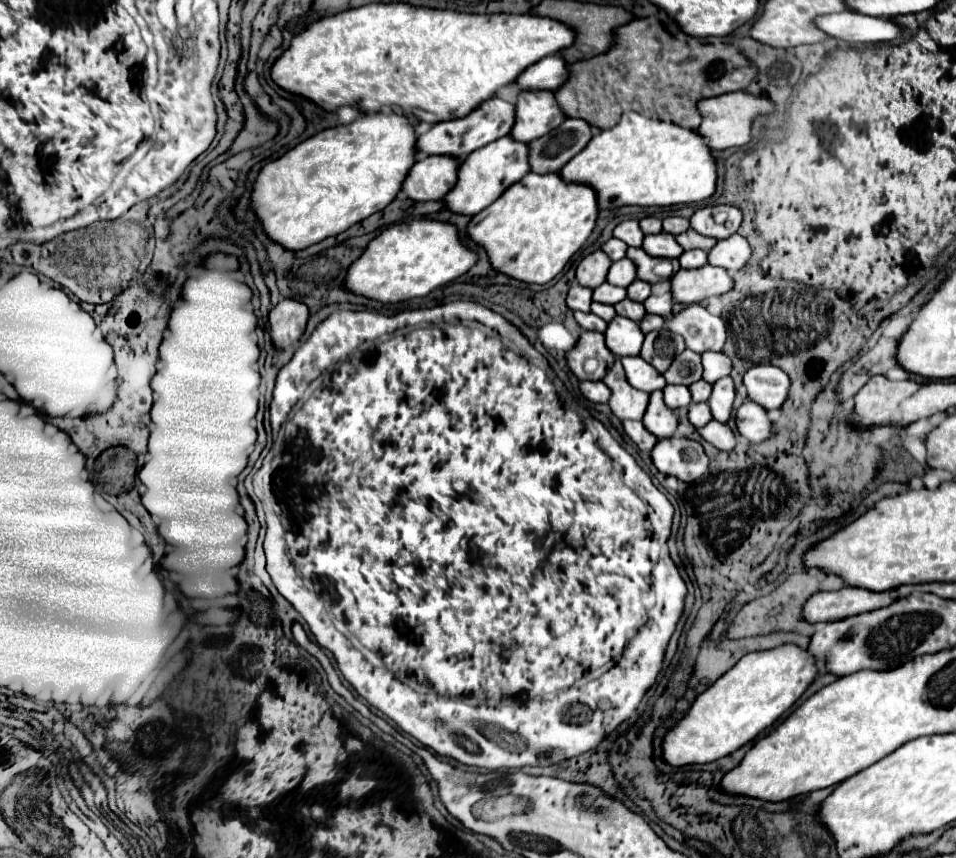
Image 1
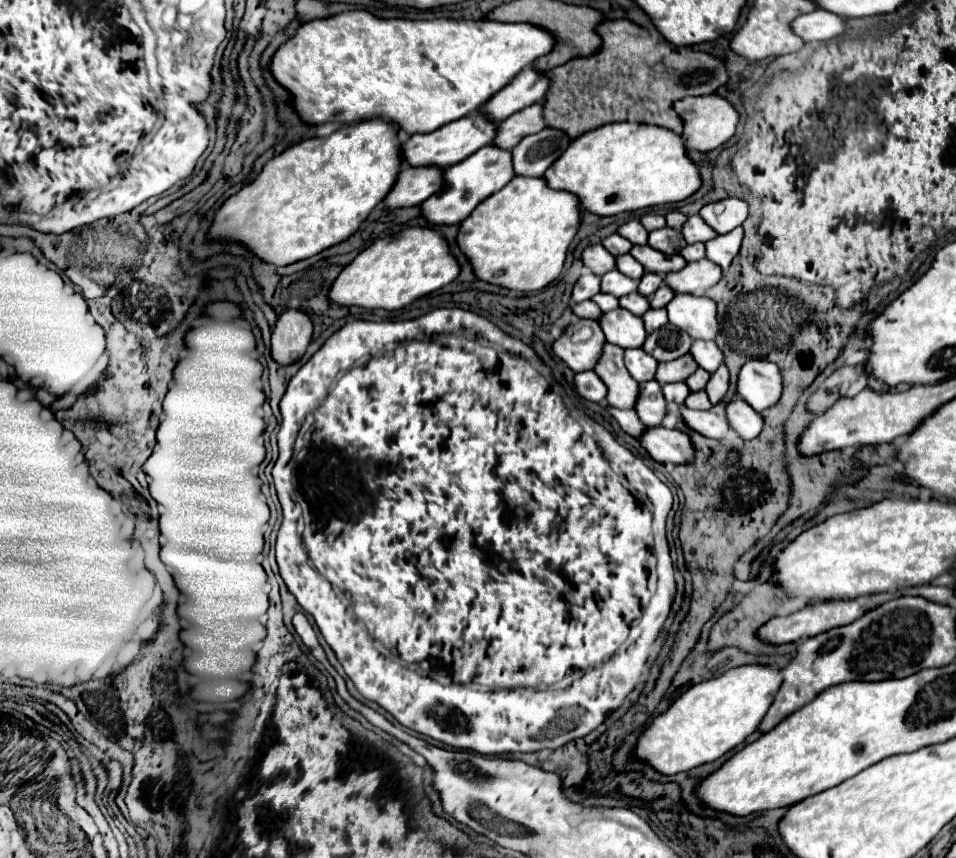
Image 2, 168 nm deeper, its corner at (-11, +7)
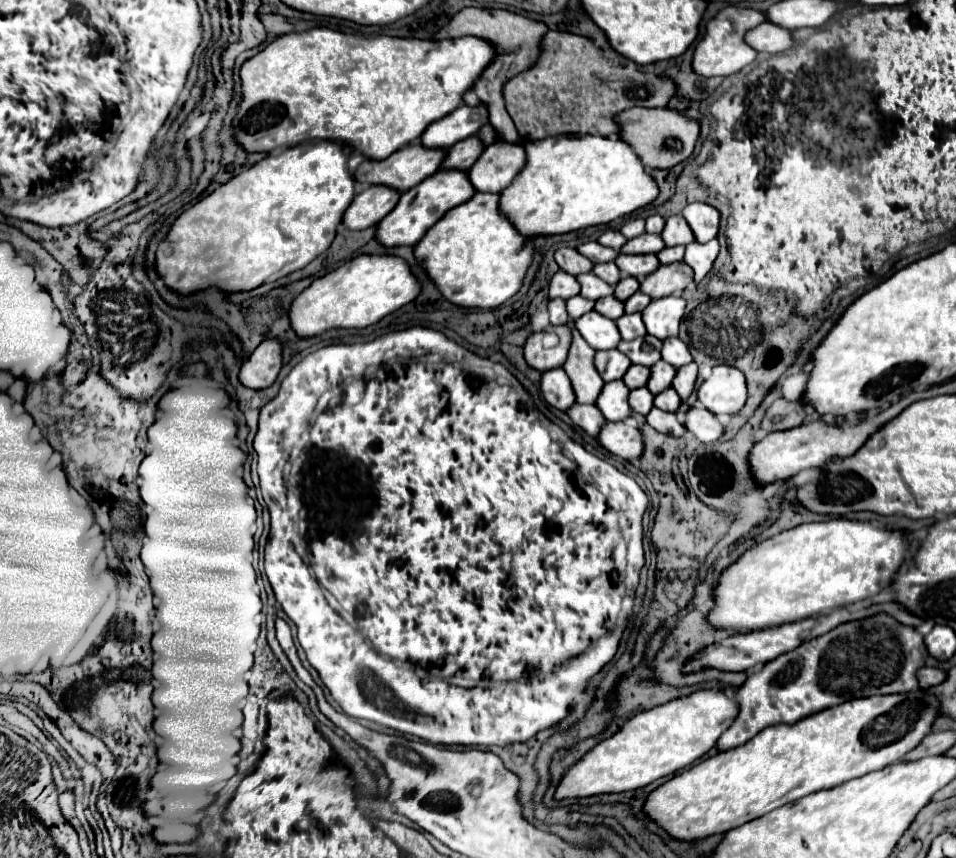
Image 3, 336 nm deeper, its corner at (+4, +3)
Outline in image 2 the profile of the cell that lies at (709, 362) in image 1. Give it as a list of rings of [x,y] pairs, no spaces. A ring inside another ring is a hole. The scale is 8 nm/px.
[[[694,340],[690,346],[690,354],[696,364],[706,372],[712,372],[716,370],[716,366],[722,366],[722,354],[712,340]]]

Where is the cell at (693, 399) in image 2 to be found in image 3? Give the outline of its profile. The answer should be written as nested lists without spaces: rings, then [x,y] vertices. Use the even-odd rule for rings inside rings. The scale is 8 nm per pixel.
[[[669,388],[669,390],[663,390],[661,394],[655,396],[655,406],[665,412],[677,412],[681,406],[681,398],[673,388]]]

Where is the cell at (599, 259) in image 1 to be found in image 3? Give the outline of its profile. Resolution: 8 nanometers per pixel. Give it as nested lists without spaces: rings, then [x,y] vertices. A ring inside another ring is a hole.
[[[559,248],[555,252],[555,260],[559,264],[559,268],[571,276],[579,276],[583,272],[591,272],[593,264],[589,262],[589,258],[581,256],[575,248]]]

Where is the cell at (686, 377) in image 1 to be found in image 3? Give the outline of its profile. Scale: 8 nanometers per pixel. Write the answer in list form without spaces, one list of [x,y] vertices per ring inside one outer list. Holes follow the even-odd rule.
[[[631,366],[631,368],[627,370],[627,374],[623,376],[623,382],[625,382],[631,390],[645,386],[645,382],[649,382],[649,368],[647,368],[647,366]]]

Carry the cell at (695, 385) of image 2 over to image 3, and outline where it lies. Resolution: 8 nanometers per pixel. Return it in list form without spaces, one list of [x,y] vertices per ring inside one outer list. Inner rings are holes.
[[[659,360],[655,366],[651,366],[651,378],[649,378],[649,382],[647,382],[647,388],[649,388],[653,394],[659,394],[661,390],[671,388],[673,374],[677,374],[675,368],[669,366],[667,362]]]

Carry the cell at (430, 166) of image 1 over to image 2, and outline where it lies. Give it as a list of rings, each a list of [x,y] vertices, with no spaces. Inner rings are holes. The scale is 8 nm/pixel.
[[[402,166],[392,190],[386,194],[382,204],[386,210],[418,206],[436,190],[442,190],[442,170]]]

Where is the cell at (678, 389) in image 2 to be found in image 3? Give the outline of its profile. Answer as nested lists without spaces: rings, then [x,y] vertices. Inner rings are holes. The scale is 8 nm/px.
[[[637,388],[637,390],[633,390],[631,394],[629,394],[629,404],[631,404],[631,408],[635,410],[635,412],[639,412],[639,414],[649,414],[649,410],[653,408],[653,394],[649,394],[649,390],[645,390],[645,388]]]

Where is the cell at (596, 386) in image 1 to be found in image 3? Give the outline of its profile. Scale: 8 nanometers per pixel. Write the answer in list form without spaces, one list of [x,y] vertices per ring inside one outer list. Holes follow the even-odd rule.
[[[553,368],[543,372],[541,392],[543,392],[543,398],[559,410],[569,410],[569,406],[577,402],[577,398],[573,396],[573,386],[569,382],[569,376],[565,374],[563,368]]]

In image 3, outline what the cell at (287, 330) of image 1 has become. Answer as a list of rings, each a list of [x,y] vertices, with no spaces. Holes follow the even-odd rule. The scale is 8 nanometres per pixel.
[[[277,338],[263,340],[241,368],[239,380],[249,388],[267,388],[275,382],[283,366],[283,344]]]

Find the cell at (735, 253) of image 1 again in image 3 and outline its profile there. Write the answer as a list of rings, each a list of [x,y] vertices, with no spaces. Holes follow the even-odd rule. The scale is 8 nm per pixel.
[[[709,240],[705,244],[699,242],[691,242],[685,250],[685,262],[695,270],[695,282],[701,282],[705,278],[705,274],[711,270],[715,258],[719,254],[719,242],[717,240]]]

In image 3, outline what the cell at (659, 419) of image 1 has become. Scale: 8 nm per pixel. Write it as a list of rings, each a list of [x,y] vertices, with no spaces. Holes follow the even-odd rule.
[[[621,380],[603,386],[601,396],[597,398],[597,408],[609,422],[623,422],[633,414],[633,410],[629,410],[629,392],[631,390]]]

